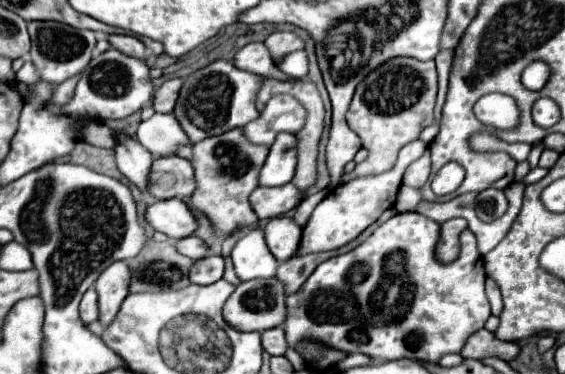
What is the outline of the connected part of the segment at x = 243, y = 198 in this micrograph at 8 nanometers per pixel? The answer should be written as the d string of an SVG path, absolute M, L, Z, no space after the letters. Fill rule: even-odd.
M234 128L222 136L210 136L208 140L194 144L192 166L196 172L198 188L192 194L190 204L210 218L220 238L228 236L238 226L248 226L258 220L250 208L248 196L258 186L258 174L268 156L268 150L270 146L252 144L244 136L242 128Z

